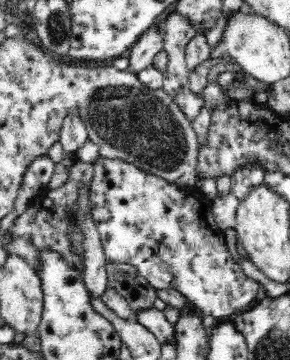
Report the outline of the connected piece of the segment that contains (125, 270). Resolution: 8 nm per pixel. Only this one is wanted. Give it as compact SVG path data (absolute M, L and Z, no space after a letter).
M106 263L106 269L108 283L126 299L133 319L138 313L154 308L158 290L134 266Z

